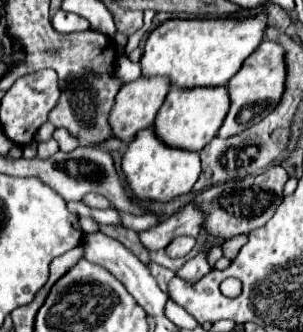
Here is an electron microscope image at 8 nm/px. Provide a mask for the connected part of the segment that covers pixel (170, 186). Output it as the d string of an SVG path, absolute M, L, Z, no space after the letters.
M146 129L138 133L138 137L126 147L122 155L122 171L126 185L140 201L172 201L180 195L186 195L192 191L192 185L200 177L200 157L192 151L182 149L170 149L160 139L156 139L154 129Z

